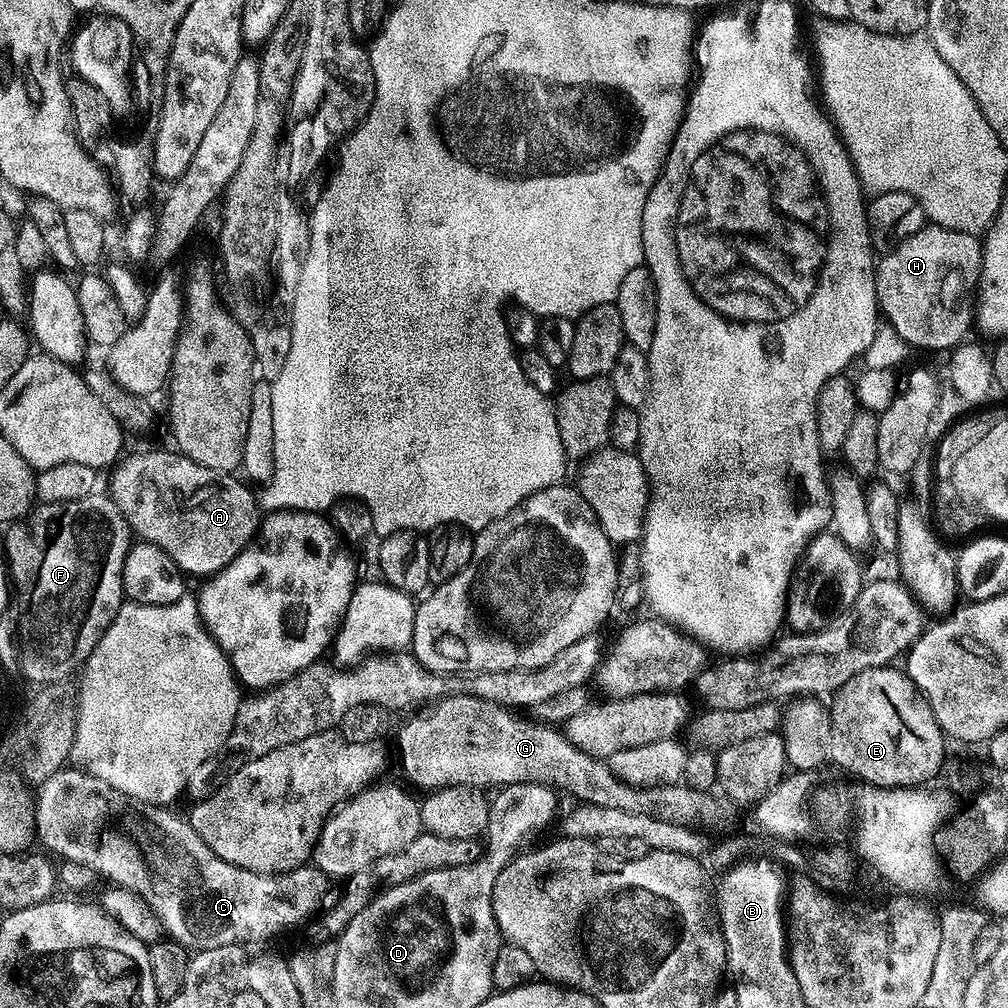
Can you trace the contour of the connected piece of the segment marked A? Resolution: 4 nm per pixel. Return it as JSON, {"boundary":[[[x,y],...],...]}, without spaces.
{"boundary":[[[171,451],[172,452],[136,452],[133,456],[125,455],[123,459],[111,469],[111,472],[113,472],[110,495],[113,502],[118,506],[120,513],[126,518],[129,528],[132,529],[133,533],[135,533],[143,543],[157,544],[159,548],[166,550],[166,554],[170,554],[170,558],[174,558],[174,562],[180,567],[181,572],[187,574],[189,577],[200,576],[199,578],[207,578],[218,570],[226,567],[243,548],[247,548],[249,544],[253,543],[260,526],[262,512],[258,507],[257,495],[247,488],[249,485],[245,483],[239,475],[231,472],[215,472],[206,466],[198,466],[198,462],[194,462],[190,458],[180,455],[179,451]]]}

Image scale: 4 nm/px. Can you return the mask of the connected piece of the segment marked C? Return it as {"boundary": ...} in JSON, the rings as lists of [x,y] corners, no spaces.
{"boundary":[[[75,766],[65,767],[46,778],[46,782],[39,784],[38,792],[40,796],[35,797],[35,805],[39,843],[44,843],[49,853],[57,852],[61,861],[82,862],[90,866],[97,877],[109,876],[113,885],[141,896],[155,910],[167,935],[189,950],[201,952],[231,944],[249,946],[279,932],[288,932],[306,923],[319,910],[328,892],[330,877],[315,866],[296,868],[275,876],[242,870],[242,866],[218,858],[185,817],[183,820],[175,816],[167,807],[152,806],[147,809],[147,820],[140,813],[141,805],[122,794],[122,790],[114,790],[114,786],[102,782],[102,778],[94,778]]]}

